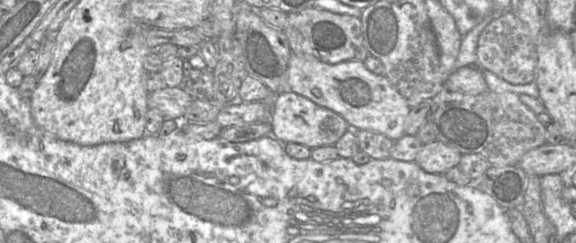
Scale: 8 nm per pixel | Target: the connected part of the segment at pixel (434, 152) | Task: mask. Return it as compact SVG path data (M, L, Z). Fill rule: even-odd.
M434 140L423 144L414 162L431 174L444 174L457 166L462 154L447 144Z

